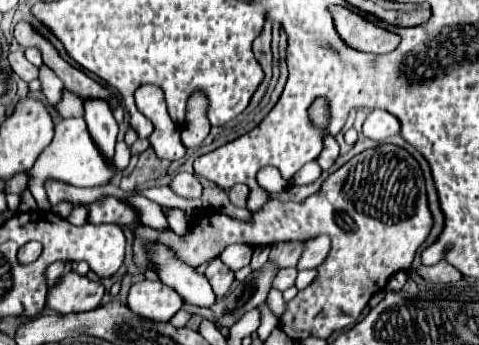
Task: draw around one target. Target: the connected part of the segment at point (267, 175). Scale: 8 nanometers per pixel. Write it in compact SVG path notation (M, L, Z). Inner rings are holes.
M264 168L262 172L258 172L258 184L270 194L278 194L286 188L288 182L280 176L280 172L276 168Z

